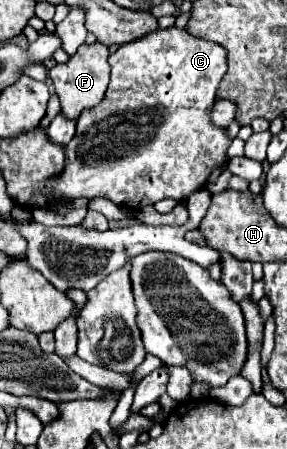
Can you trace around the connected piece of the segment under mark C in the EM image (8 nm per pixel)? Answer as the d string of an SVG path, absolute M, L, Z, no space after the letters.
M170 27L158 29L130 45L122 45L110 55L110 67L112 75L104 99L96 107L84 109L78 117L76 135L66 145L66 169L54 177L54 183L50 181L48 189L54 195L72 199L100 195L118 207L140 211L160 199L170 197L180 201L206 187L210 173L222 163L232 143L226 137L226 129L218 129L210 123L216 89L226 73L226 49L218 43L202 41L186 33L186 29Z

